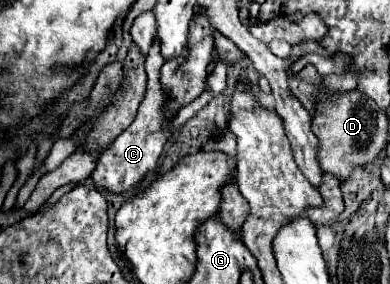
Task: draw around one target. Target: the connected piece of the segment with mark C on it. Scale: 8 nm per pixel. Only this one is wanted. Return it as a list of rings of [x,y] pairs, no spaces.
[[[155,38],[155,44],[153,44],[151,52],[147,54],[147,62],[145,62],[147,94],[145,94],[143,102],[139,104],[139,110],[137,110],[137,116],[135,116],[133,124],[121,136],[117,136],[113,146],[109,146],[103,152],[103,156],[99,158],[97,166],[91,174],[91,180],[97,188],[105,188],[111,194],[123,194],[123,192],[135,188],[145,178],[147,172],[155,170],[157,160],[163,152],[163,144],[169,138],[169,132],[167,132],[167,120],[169,118],[163,118],[163,112],[161,112],[161,106],[163,106],[163,100],[165,100],[165,94],[163,94],[161,84],[159,84],[161,64],[163,64],[163,56],[159,52],[159,40]]]

